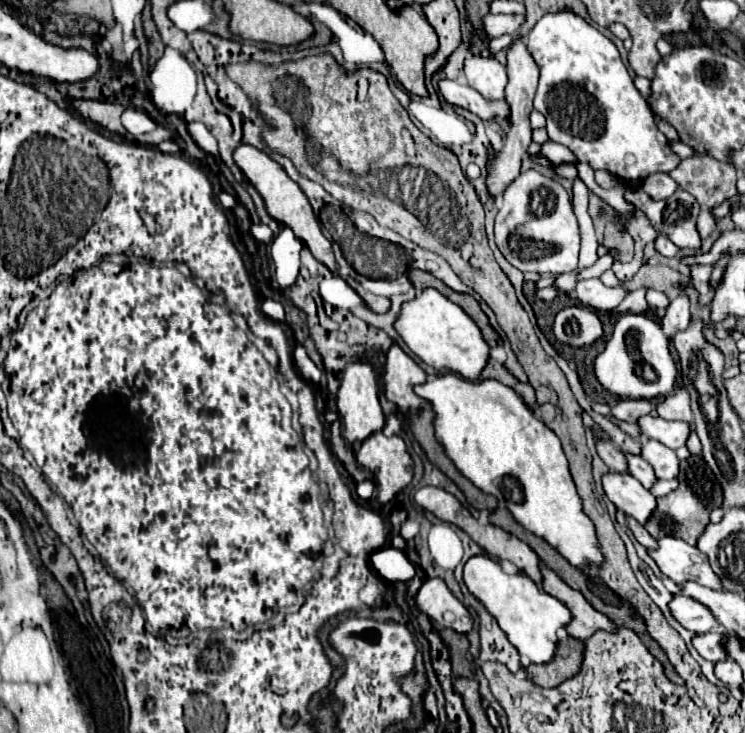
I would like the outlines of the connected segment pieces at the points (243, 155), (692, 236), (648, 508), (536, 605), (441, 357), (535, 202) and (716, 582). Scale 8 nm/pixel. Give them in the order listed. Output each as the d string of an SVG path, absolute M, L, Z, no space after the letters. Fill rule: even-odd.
M241 144L235 154L233 154L237 166L243 170L243 174L249 178L249 182L257 188L257 192L263 196L265 200L265 206L267 206L267 212L281 224L293 228L295 236L299 240L305 242L305 246L313 252L313 256L323 262L333 274L337 274L337 262L335 262L335 256L333 256L333 248L331 248L331 240L327 240L321 232L321 226L319 226L319 220L307 200L307 196L303 194L303 190L287 176L287 172L283 170L281 164L277 164L269 154L265 154L263 150L257 150L249 144Z
M627 188L625 198L633 202L637 210L643 210L655 230L667 236L679 248L701 248L701 236L697 232L699 204L689 192L677 190L671 198L655 202L641 188Z
M609 472L603 476L603 488L609 500L623 510L627 516L633 516L641 524L647 524L657 502L655 496L645 490L639 480L635 480L631 474L617 474Z
M487 556L471 558L465 564L463 578L469 592L485 604L493 618L497 618L507 638L525 660L533 664L549 664L553 660L559 642L557 630L565 628L573 620L571 610L563 602L545 592L539 592L537 584L529 576L507 574L497 560Z
M433 288L423 290L421 296L403 304L395 328L411 352L437 372L455 372L465 380L477 380L489 362L489 344L483 340L479 326L463 312L463 308Z
M537 170L521 172L501 196L501 206L495 216L495 242L507 262L523 272L557 276L577 270L579 224L569 192L557 180ZM511 240L523 244L523 248L511 248Z
M665 536L663 540L659 540L659 548L649 550L649 554L657 562L661 572L675 584L697 582L713 590L723 590L721 578L711 570L707 554L703 554L697 546L675 540L673 536Z

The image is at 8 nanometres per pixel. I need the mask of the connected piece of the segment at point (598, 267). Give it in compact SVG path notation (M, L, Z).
M607 254L607 256L603 256L603 258L599 258L591 268L585 268L583 272L579 272L579 278L581 280L585 280L585 278L593 278L593 276L601 276L605 270L609 270L611 266L613 266L613 262L615 262L615 256L611 256L611 254Z

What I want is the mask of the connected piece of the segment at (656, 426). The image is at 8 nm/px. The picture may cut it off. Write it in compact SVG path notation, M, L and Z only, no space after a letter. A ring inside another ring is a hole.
M643 416L643 420L639 420L639 426L647 438L655 438L673 450L685 446L691 434L687 422L669 422L653 416Z

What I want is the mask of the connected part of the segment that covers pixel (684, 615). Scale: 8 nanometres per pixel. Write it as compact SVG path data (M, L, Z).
M675 596L671 600L671 612L687 630L693 630L697 634L707 634L719 626L717 618L707 606L687 596Z

